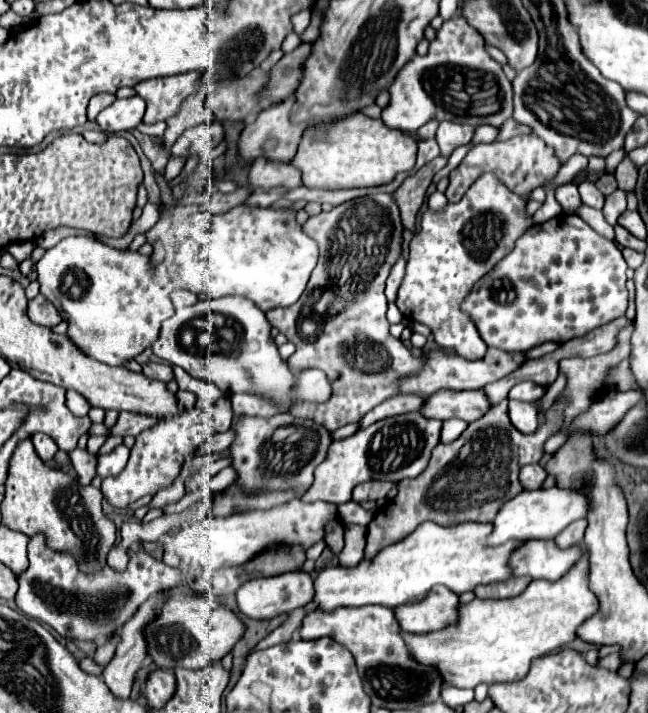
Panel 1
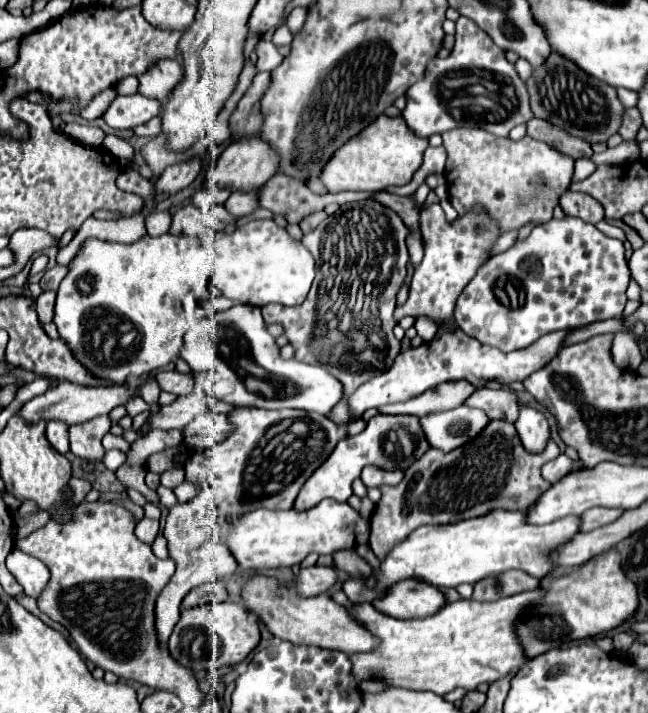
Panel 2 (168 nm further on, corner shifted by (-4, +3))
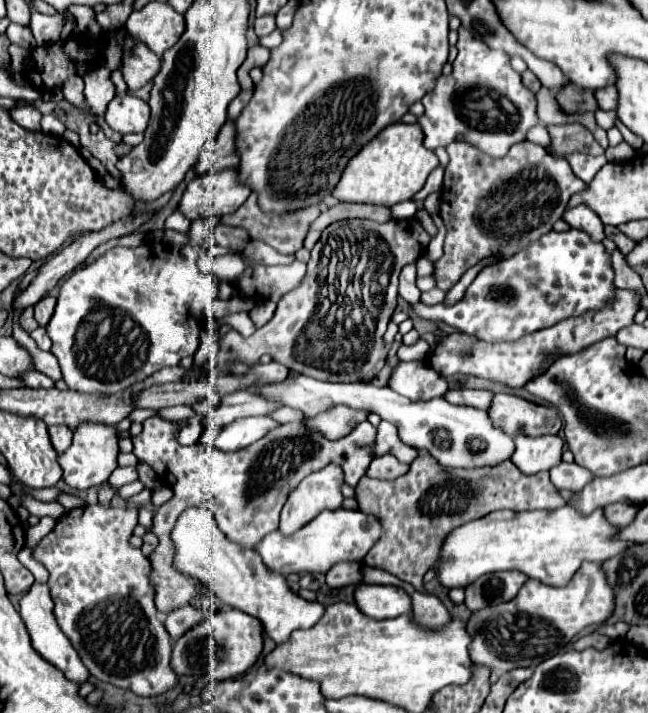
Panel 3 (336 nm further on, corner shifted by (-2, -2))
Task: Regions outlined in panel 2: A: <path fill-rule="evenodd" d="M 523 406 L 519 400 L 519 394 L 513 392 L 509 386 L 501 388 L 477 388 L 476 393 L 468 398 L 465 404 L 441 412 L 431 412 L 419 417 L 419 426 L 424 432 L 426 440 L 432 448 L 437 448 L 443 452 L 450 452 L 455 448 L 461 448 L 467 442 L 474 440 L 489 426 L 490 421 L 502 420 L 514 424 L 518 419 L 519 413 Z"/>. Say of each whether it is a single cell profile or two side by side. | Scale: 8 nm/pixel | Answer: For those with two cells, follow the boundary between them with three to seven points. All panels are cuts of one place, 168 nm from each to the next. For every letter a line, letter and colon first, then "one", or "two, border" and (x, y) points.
A: two, border (463, 404), (478, 407), (490, 420)

